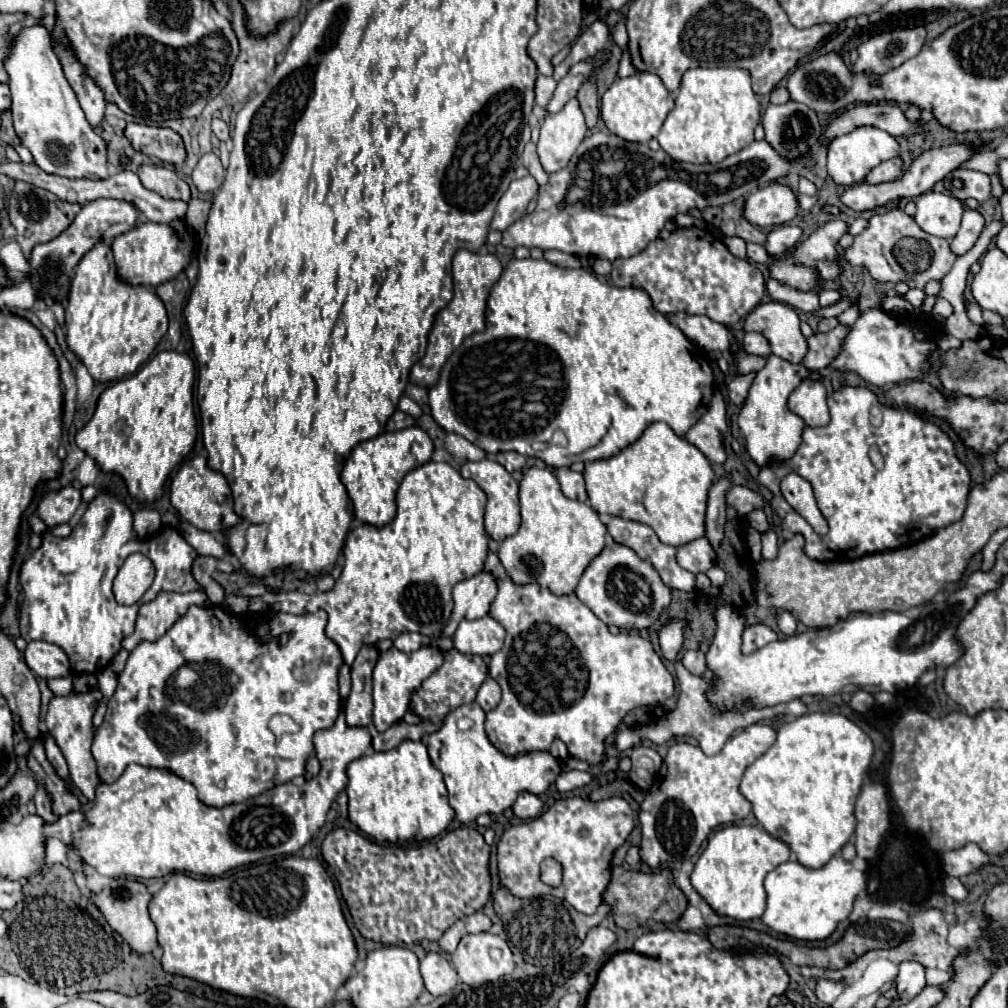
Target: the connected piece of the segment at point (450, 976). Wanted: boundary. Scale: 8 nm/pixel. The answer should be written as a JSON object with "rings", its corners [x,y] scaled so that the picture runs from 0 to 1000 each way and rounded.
{"rings":[[[423,945],[423,949],[417,953],[417,963],[423,975],[423,981],[435,989],[446,985],[454,977],[454,967],[444,951],[440,951],[437,945]]]}

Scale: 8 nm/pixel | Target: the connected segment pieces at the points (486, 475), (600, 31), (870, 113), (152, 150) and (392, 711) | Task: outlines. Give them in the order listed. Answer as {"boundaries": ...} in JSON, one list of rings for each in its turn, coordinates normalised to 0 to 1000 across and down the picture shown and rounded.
{"boundaries":[[[[480,455],[480,457],[464,457],[456,463],[458,473],[464,473],[472,477],[472,481],[482,489],[484,501],[482,501],[482,511],[480,511],[480,525],[486,535],[490,537],[500,537],[502,533],[510,531],[516,523],[516,505],[514,505],[514,479],[508,475],[508,471],[492,457]]],[[[591,19],[587,25],[577,29],[569,39],[565,55],[556,64],[550,66],[550,78],[556,80],[569,63],[591,57],[601,47],[603,37],[605,37],[605,27],[597,19]]],[[[859,102],[825,116],[819,126],[819,138],[843,132],[853,124],[867,124],[887,136],[911,132],[911,122],[901,120],[889,102]]],[[[127,122],[123,134],[135,150],[147,156],[157,156],[159,160],[169,162],[173,166],[183,162],[183,142],[179,134],[171,128]]],[[[425,640],[425,642],[417,642],[415,646],[409,648],[401,648],[395,646],[393,642],[379,646],[377,654],[371,662],[371,719],[375,725],[385,723],[387,719],[399,715],[401,707],[407,705],[407,689],[413,686],[413,680],[417,680],[417,676],[425,674],[440,656],[440,646],[435,644],[433,640]]]]}

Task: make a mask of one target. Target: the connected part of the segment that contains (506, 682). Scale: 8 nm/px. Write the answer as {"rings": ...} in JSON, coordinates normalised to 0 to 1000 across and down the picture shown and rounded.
{"rings":[[[504,570],[502,572],[494,572],[492,574],[494,578],[494,588],[486,600],[486,612],[490,612],[500,624],[502,624],[502,636],[500,636],[500,642],[488,650],[488,656],[486,656],[486,670],[496,678],[498,682],[498,695],[492,703],[488,703],[484,709],[482,709],[482,727],[486,731],[486,735],[498,745],[498,747],[504,747],[504,749],[512,749],[512,747],[524,747],[528,743],[546,743],[550,731],[556,731],[562,739],[563,739],[563,745],[567,751],[571,753],[577,753],[577,755],[583,755],[585,759],[591,759],[599,753],[599,733],[603,729],[607,729],[611,725],[611,721],[617,717],[619,709],[635,699],[647,699],[647,697],[657,697],[661,695],[663,691],[667,691],[669,688],[669,674],[667,670],[663,668],[663,664],[659,662],[657,654],[653,652],[653,648],[649,646],[647,638],[635,630],[625,630],[625,628],[613,628],[613,630],[607,630],[603,626],[603,622],[569,590],[550,590],[546,584],[540,584],[536,582],[534,578],[522,578],[522,580],[514,580],[510,578]]]}

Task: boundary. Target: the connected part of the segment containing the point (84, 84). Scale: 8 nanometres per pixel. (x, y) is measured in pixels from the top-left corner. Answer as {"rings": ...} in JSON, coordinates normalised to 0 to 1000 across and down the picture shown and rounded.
{"rings":[[[56,45],[56,55],[60,57],[60,63],[63,64],[63,72],[65,78],[69,82],[69,86],[73,88],[85,118],[91,126],[97,126],[99,120],[103,118],[103,92],[99,92],[99,88],[93,84],[93,80],[89,76],[83,76],[83,68],[79,68],[79,64],[75,64],[75,61],[71,61],[71,53],[67,53],[67,49],[63,49],[63,45]]]}

